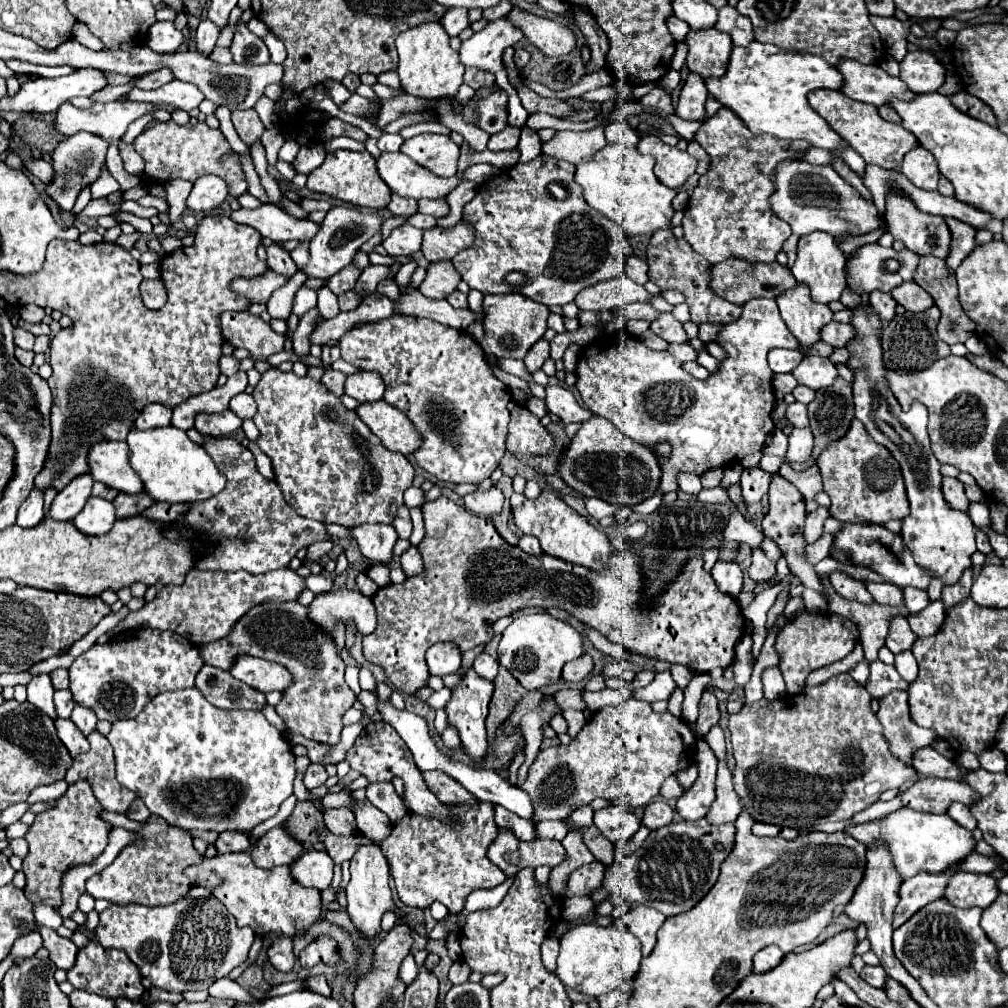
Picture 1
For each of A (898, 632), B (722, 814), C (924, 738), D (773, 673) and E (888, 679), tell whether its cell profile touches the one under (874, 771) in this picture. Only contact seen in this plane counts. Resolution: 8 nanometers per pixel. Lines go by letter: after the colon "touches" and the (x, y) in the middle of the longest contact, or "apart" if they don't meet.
A: apart
B: touches (735, 790)
C: touches (889, 743)
D: touches (774, 699)
E: touches (867, 691)

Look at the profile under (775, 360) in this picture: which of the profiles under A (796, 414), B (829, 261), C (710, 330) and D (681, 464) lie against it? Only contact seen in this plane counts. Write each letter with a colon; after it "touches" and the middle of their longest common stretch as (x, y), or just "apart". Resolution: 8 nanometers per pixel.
A: apart
B: apart
C: apart
D: touches (775, 348)

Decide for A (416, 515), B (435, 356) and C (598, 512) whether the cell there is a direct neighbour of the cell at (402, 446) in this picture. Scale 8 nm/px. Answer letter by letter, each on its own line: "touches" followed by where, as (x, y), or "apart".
A: apart
B: touches (409, 421)
C: apart

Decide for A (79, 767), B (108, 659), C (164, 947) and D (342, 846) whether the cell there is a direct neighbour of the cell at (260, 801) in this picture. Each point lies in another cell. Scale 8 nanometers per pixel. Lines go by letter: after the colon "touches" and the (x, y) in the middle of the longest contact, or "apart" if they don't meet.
A: touches (114, 769)
B: touches (152, 699)
C: apart
D: apart

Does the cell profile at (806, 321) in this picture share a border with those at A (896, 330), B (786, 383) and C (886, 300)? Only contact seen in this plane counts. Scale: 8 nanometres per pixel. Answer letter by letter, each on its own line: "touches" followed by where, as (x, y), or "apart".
A: apart
B: apart
C: apart

